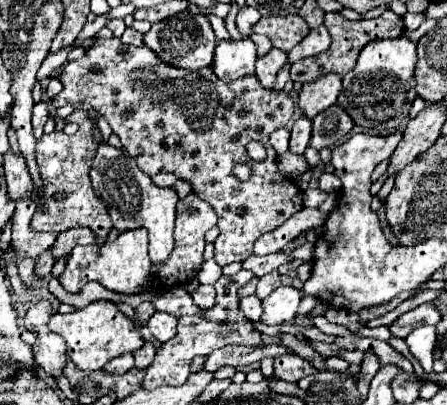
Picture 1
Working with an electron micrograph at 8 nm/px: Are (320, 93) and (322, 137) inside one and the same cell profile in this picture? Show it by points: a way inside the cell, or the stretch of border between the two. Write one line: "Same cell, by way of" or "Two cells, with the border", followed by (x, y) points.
Two cells, with the border (312, 120), (318, 114), (321, 114), (323, 111), (325, 111), (325, 109), (328, 109), (329, 107), (332, 107), (334, 104), (336, 104)

